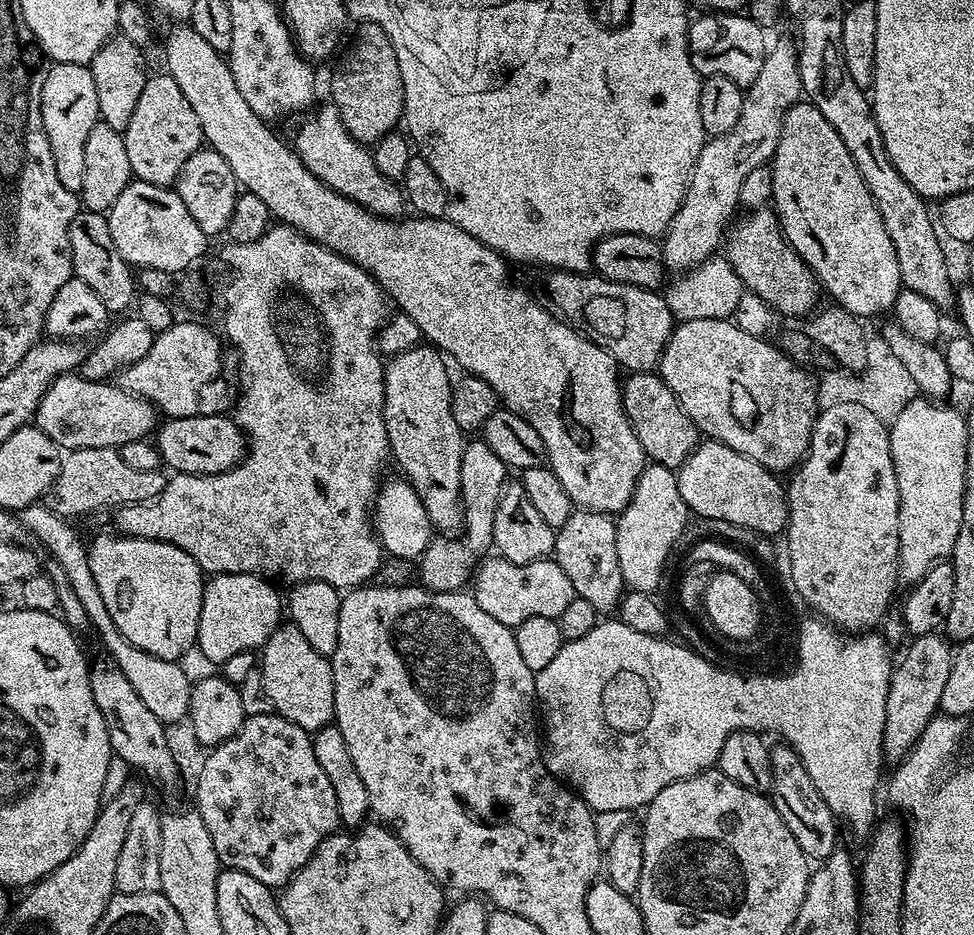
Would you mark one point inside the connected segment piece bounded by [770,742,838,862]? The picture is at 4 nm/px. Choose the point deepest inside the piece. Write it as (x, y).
(813, 824)

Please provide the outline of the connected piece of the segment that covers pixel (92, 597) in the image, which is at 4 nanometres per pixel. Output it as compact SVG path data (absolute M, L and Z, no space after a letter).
M42 502L19 508L15 515L18 522L21 522L22 526L29 530L33 539L38 539L45 546L49 551L49 557L62 566L70 586L73 587L74 594L80 599L82 608L86 611L88 624L91 627L94 626L97 638L104 643L104 648L108 651L105 653L116 663L118 670L122 670L122 674L126 674L130 686L134 686L134 694L138 694L138 698L142 698L142 703L152 711L154 718L158 718L166 726L172 726L179 720L183 721L188 714L193 681L188 680L187 674L179 668L181 665L177 661L163 660L154 654L146 654L146 650L138 650L138 646L130 643L116 629L109 611L106 610L102 594L98 591L94 574L90 571L87 545L69 525L71 523Z

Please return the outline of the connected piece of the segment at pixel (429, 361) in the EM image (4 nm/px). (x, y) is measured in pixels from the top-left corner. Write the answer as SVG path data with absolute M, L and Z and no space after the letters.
M417 346L393 355L384 370L384 421L391 459L401 468L409 484L422 498L428 521L440 534L456 534L464 527L464 513L460 507L460 471L466 443L452 416L454 380L448 377L445 357L435 347Z

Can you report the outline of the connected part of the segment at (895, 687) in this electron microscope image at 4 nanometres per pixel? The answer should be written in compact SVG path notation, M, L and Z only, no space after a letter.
M933 634L930 636L917 636L911 641L912 645L904 652L904 657L899 657L898 663L892 670L892 681L890 682L890 690L888 691L888 697L886 698L886 730L884 731L884 758L888 762L899 762L907 756L908 751L918 742L918 738L926 726L932 719L940 712L940 699L942 698L942 690L946 686L946 678L950 678L950 666L952 665L952 654L954 651L953 645L949 643L943 635Z

